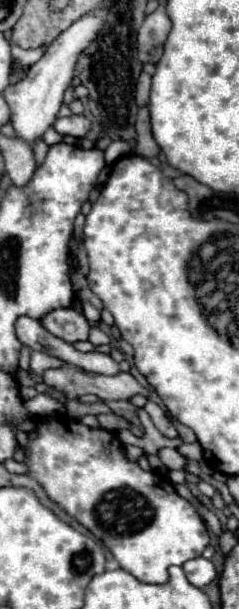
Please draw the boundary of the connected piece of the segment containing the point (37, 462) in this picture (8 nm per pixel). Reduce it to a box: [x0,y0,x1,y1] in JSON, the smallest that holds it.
[27,416,209,584]

